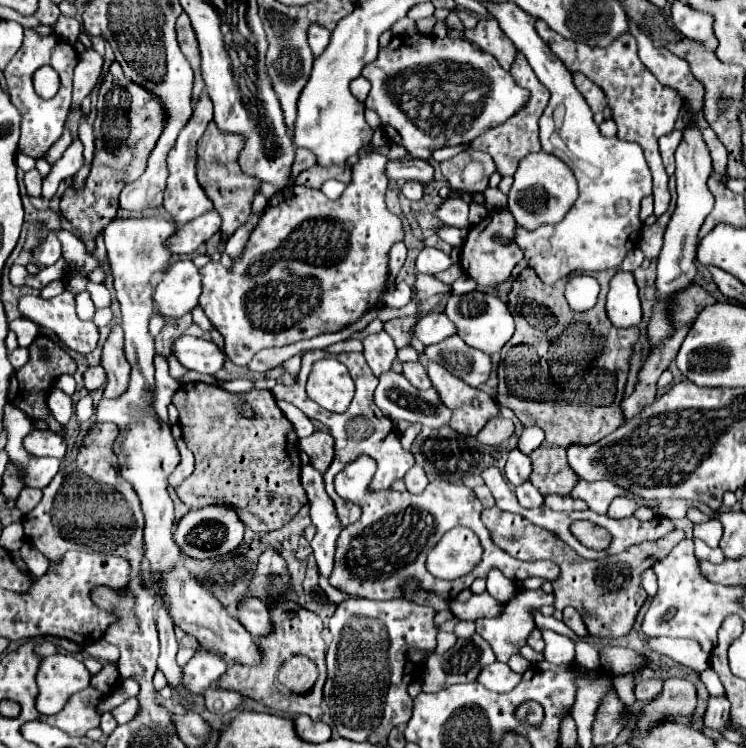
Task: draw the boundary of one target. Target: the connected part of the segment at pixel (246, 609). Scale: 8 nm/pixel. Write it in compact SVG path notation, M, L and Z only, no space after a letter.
M244 600L238 604L238 620L248 628L248 632L254 638L262 638L268 636L274 626L272 626L272 618L268 614L268 606L264 606L260 600Z

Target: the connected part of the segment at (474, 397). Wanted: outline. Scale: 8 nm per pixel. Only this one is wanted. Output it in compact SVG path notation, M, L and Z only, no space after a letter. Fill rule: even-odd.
M430 362L428 376L432 380L432 386L438 390L440 400L454 410L450 426L456 432L476 436L490 418L500 414L490 394L468 386L464 380L444 370L440 364Z

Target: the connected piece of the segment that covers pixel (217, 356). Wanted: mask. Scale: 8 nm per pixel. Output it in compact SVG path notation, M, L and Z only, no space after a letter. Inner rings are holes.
M180 336L172 352L178 356L180 364L188 370L196 370L200 374L216 374L226 360L224 350L220 350L214 342L194 336Z

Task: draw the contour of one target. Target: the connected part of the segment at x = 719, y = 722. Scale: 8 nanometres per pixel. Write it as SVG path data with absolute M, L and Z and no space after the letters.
M710 696L708 710L704 716L704 726L716 732L724 732L728 720L730 720L730 702L726 698Z

